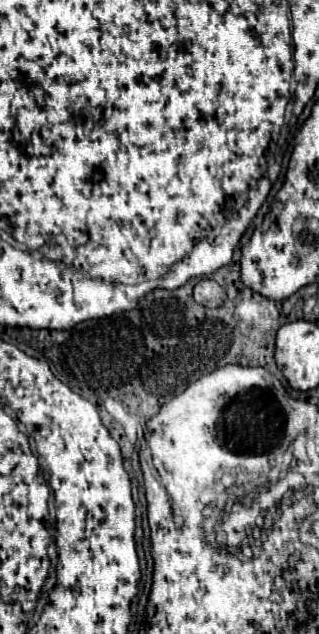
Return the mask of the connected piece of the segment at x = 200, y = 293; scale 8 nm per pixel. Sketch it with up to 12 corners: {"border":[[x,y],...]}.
{"border":[[211,278],[195,284],[195,302],[217,308],[225,300],[225,290]]}

